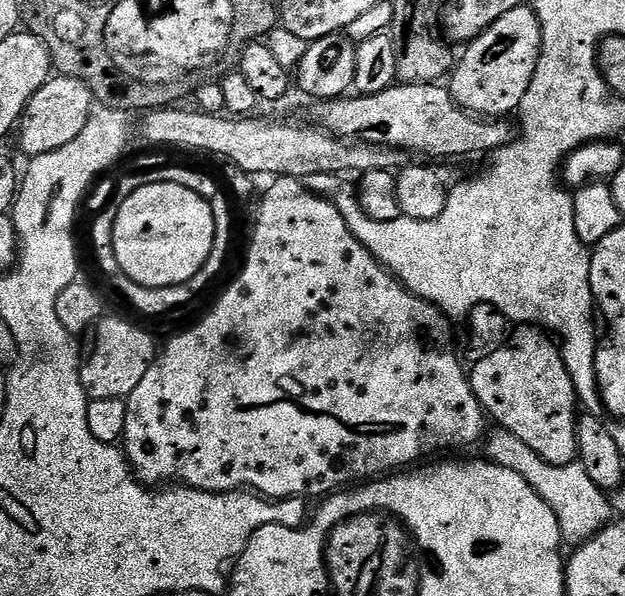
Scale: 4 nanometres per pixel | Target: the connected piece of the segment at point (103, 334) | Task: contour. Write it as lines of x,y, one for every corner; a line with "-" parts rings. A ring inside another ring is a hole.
101,318
95,328
96,344
92,352
87,352
80,369
80,384
89,400
123,399
127,400
134,389
138,389
138,381
146,377
146,369
150,369
153,359
158,354
158,343
151,339
140,327
127,323
124,319

